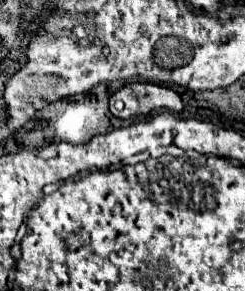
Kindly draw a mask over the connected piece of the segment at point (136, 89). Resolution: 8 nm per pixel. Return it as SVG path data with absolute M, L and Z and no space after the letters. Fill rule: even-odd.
M143 81L121 87L117 93L111 95L109 103L111 103L111 113L119 119L129 119L133 115L147 115L153 109L171 109L177 113L183 111L183 101L175 89L157 83L143 83ZM117 99L125 103L123 111L117 111L113 107Z

